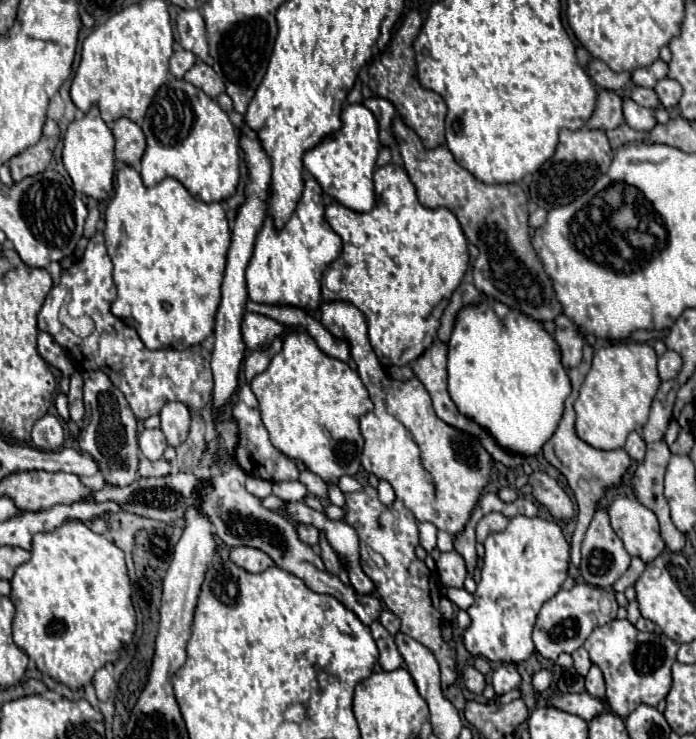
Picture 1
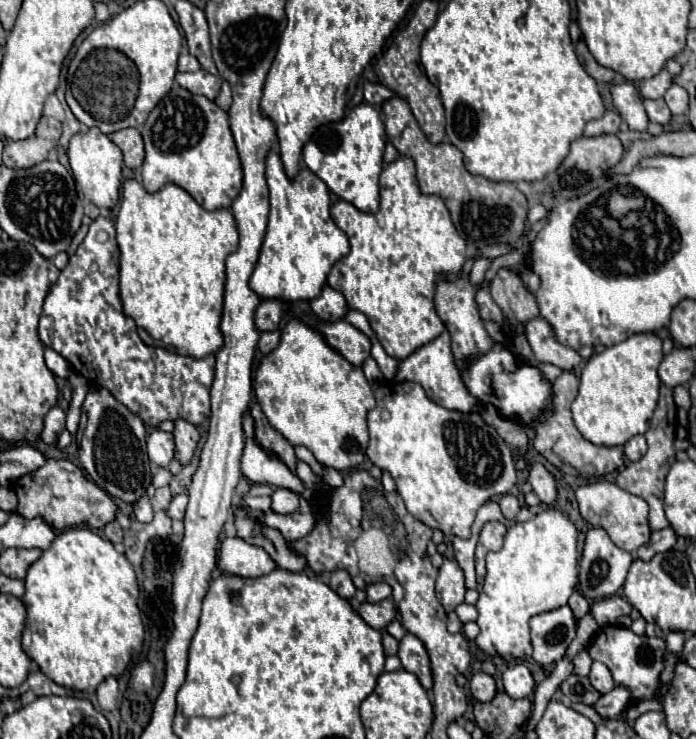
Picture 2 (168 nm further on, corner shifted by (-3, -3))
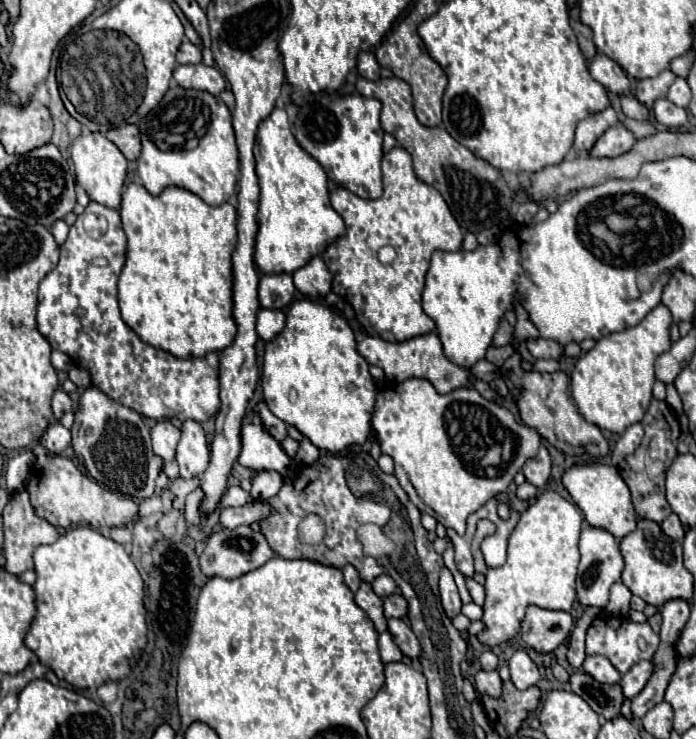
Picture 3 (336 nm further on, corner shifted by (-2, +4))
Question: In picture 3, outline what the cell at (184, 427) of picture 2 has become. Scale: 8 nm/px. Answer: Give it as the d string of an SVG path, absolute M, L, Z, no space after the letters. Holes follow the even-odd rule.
M185 421L181 427L181 441L177 445L179 477L201 477L209 465L209 447L205 433L197 421Z

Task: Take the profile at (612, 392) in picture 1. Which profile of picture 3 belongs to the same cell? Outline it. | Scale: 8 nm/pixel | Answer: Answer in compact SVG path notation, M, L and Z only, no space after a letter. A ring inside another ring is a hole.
M661 303L653 311L649 311L639 325L601 337L591 351L579 357L571 373L571 395L581 415L589 423L611 433L623 433L629 425L643 419L645 405L649 405L653 397L653 363L671 347L669 327L671 313Z

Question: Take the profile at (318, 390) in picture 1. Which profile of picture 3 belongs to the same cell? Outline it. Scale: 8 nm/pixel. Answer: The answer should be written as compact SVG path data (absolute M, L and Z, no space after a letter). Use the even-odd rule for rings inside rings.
M301 299L293 303L293 307L287 311L283 331L265 345L261 381L263 381L263 399L271 409L271 413L275 413L287 425L297 427L321 451L339 453L349 445L361 445L369 439L371 415L375 409L375 395L377 395L373 377L369 375L369 365L357 353L355 333L349 327L347 319L343 319L327 305L321 305L321 301Z

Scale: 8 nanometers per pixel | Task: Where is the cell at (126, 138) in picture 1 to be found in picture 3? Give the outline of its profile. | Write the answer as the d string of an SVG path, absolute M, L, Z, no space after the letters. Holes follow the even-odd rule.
M123 125L109 129L105 137L119 147L119 151L129 159L135 161L141 153L141 141L139 141L139 129L135 125Z

